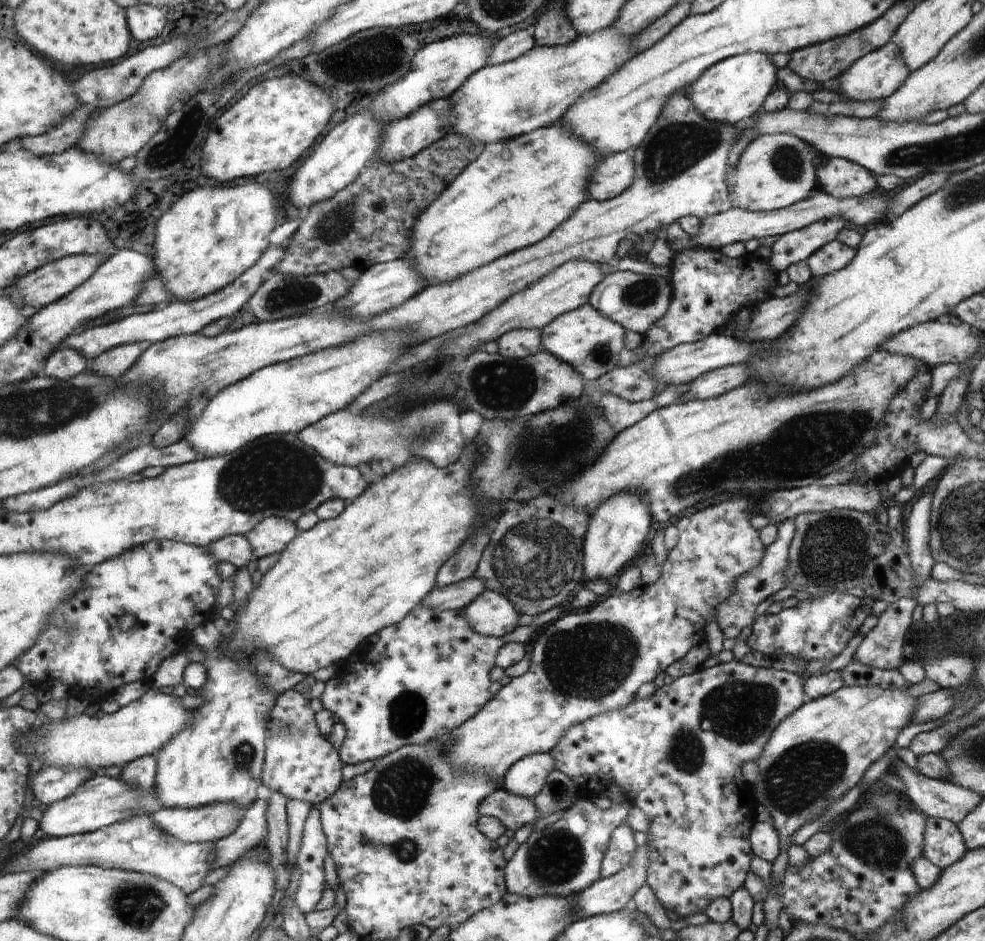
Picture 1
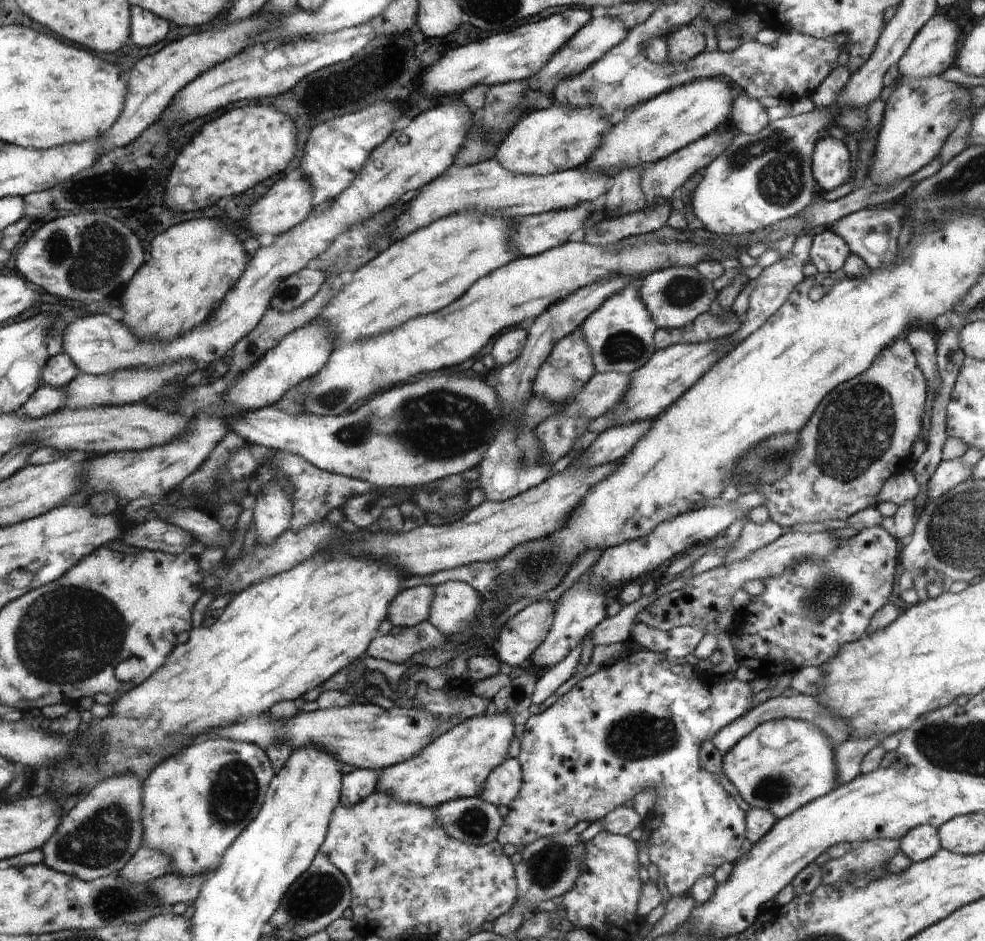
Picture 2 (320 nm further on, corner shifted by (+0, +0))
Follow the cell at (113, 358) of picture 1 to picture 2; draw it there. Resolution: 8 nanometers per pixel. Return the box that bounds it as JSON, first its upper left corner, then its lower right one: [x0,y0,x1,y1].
[17,384,66,421]

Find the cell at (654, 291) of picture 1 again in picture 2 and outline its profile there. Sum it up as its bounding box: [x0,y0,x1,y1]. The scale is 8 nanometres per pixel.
[639,267,718,329]

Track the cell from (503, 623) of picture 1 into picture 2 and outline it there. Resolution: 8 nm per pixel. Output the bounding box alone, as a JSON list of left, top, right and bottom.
[428,579,482,637]

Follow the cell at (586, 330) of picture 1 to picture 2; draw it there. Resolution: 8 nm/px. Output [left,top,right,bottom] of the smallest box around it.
[580,281,656,375]

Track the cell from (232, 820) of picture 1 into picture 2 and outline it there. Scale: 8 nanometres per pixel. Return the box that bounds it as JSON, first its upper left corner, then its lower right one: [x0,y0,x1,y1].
[118,845,172,885]

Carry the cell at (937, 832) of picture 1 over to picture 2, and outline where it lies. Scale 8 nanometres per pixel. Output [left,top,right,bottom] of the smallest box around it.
[899,825,940,863]

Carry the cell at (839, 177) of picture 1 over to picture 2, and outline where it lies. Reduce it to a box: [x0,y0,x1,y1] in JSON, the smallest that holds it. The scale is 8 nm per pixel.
[811,134,854,192]

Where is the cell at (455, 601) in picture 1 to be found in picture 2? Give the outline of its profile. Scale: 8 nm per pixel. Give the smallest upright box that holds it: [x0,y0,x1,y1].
[390,584,434,629]

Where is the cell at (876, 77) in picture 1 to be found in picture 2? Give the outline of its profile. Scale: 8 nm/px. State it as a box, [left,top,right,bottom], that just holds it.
[896,11,960,79]

